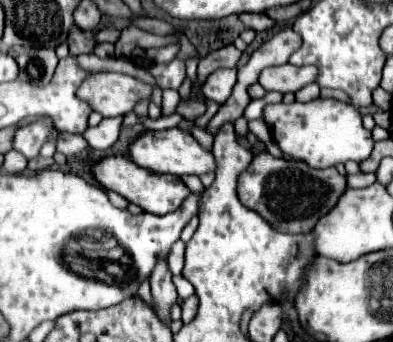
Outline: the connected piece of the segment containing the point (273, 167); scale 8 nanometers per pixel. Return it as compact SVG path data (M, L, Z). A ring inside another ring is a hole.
M258 153L252 165L240 177L238 197L242 205L260 213L260 217L282 233L310 233L316 227L316 221L336 207L346 189L346 175L340 175L336 167L312 169L302 161Z

